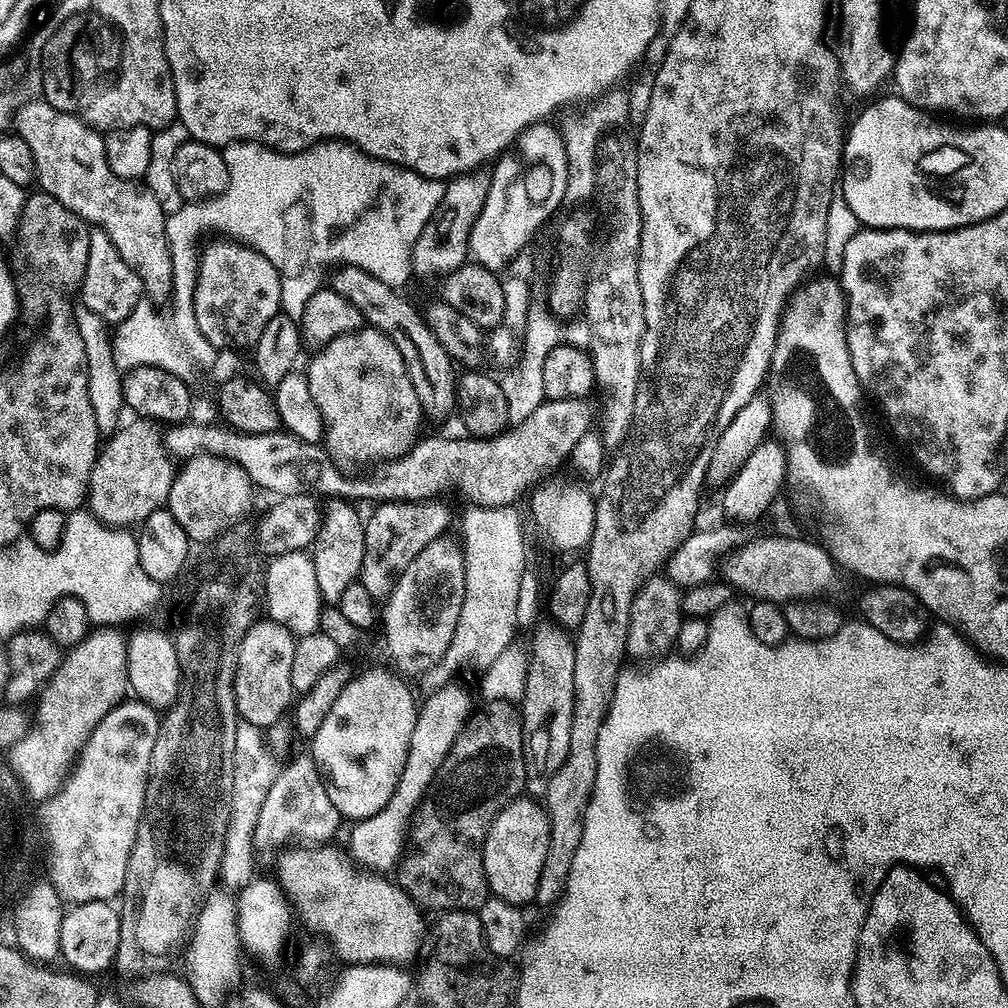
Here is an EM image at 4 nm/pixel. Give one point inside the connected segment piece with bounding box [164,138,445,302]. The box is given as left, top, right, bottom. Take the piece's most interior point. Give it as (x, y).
(334, 204)

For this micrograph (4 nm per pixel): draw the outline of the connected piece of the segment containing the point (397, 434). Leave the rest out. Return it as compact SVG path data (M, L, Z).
M364 326L359 332L334 338L334 342L319 349L313 356L316 357L306 367L308 385L314 403L318 406L318 414L322 414L322 447L337 468L354 470L350 468L360 468L363 464L383 465L407 455L421 435L422 413L418 394L414 394L414 386L410 382L408 364L402 354L398 354L398 346L394 346L394 342L390 342L384 332Z

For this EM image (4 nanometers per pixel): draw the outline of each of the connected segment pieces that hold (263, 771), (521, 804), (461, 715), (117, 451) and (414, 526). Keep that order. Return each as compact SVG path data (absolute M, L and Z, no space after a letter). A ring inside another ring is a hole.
M239 719L235 728L234 746L234 786L231 788L230 819L226 828L226 842L223 843L223 858L220 863L219 877L227 889L239 890L249 884L255 877L256 828L257 816L261 806L277 780L280 769L275 755L269 750L263 731L250 722ZM240 816L248 816L244 822Z
M532 798L524 799L511 800L494 818L484 843L484 869L491 895L511 904L528 906L528 903L531 905L536 899L538 878L550 850L552 826L543 803Z
M448 684L440 688L428 701L419 705L414 734L410 734L410 750L406 754L406 766L402 766L402 778L398 778L398 786L394 794L390 794L390 802L365 820L355 821L351 825L352 837L346 843L347 851L353 860L365 869L375 870L381 874L395 869L400 857L406 851L406 837L412 823L412 816L428 793L428 787L434 782L446 754L450 754L450 746L458 738L458 734L468 723L474 711L472 696L460 684Z
M132 418L127 424L111 433L112 441L99 449L88 479L87 507L103 524L113 526L139 526L154 510L165 507L174 472L161 429L143 418Z
M439 499L435 500L389 500L380 502L375 505L376 508L364 520L364 553L362 554L362 570L360 571L360 579L358 581L362 586L366 586L366 594L370 594L370 598L374 602L383 602L388 599L389 594L394 590L394 586L398 582L398 578L402 578L402 574L406 570L406 566L410 566L410 562L414 562L414 558L418 554L422 554L422 550L426 550L426 546L430 546L430 542L441 539L445 535L444 532L451 522L452 516L448 513L448 508Z

